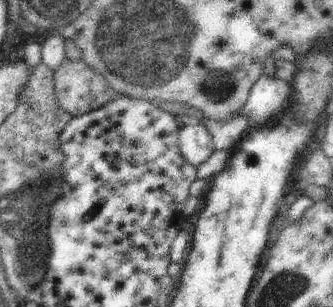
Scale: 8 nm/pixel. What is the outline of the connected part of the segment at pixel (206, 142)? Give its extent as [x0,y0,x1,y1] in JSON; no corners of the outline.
[178,122,214,168]

